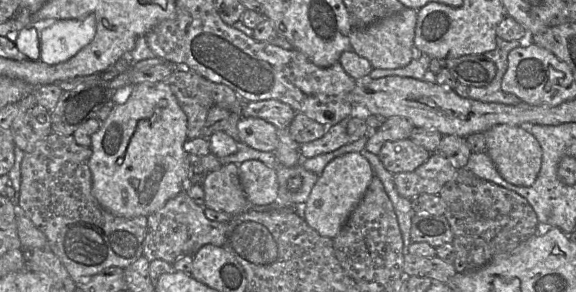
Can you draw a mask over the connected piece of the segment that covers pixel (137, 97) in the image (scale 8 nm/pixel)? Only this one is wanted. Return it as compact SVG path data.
M164 82L132 86L127 101L116 104L91 136L92 193L110 213L134 218L155 213L184 188L191 172L184 150L187 116Z

